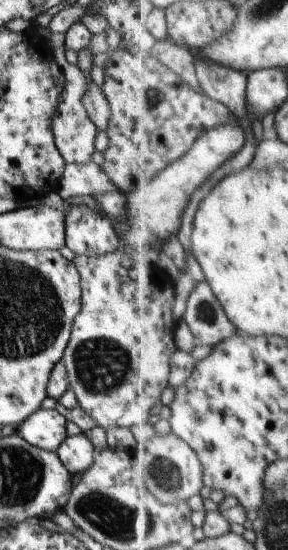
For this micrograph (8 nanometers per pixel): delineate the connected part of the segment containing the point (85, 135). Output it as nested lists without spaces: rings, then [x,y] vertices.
[[[63,44],[55,46],[52,50],[55,60],[60,64],[65,77],[65,88],[63,88],[61,98],[59,98],[57,114],[49,122],[51,130],[53,130],[55,146],[67,163],[90,163],[95,152],[95,138],[98,130],[91,118],[89,118],[85,106],[83,106],[83,96],[85,96],[87,86],[89,86],[89,76],[78,65],[69,64],[65,60],[66,48]]]

